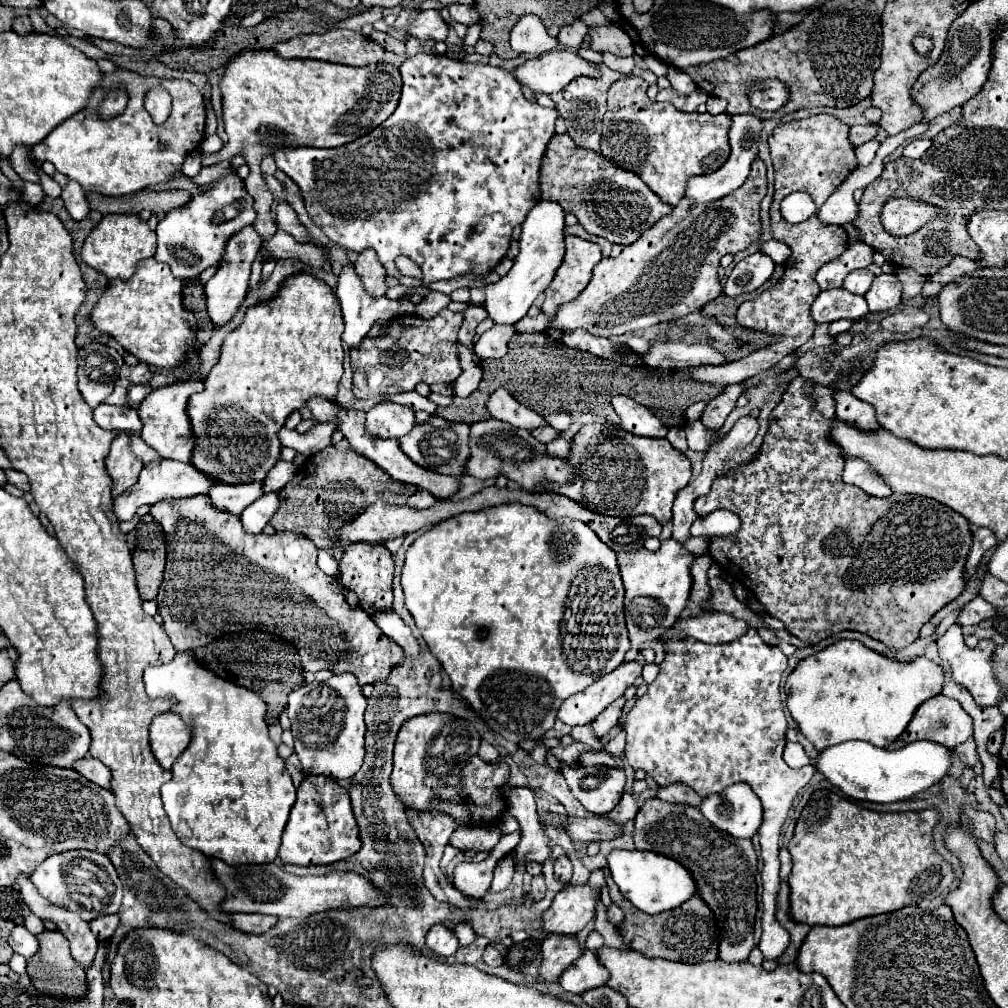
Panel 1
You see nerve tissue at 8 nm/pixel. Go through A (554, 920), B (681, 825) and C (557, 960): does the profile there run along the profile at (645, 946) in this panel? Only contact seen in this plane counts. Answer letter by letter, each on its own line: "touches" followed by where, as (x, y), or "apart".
A: touches (604, 876)
B: touches (715, 921)
C: apart

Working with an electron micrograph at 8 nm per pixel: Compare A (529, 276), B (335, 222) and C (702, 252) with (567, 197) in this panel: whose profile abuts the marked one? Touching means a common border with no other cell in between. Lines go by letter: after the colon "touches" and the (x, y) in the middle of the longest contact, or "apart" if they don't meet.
A: touches (555, 202)
B: touches (540, 167)
C: touches (649, 228)

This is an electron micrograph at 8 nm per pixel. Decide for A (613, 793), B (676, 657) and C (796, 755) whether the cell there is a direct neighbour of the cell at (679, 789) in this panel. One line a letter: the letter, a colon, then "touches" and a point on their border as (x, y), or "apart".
A: apart
B: touches (685, 784)
C: apart

